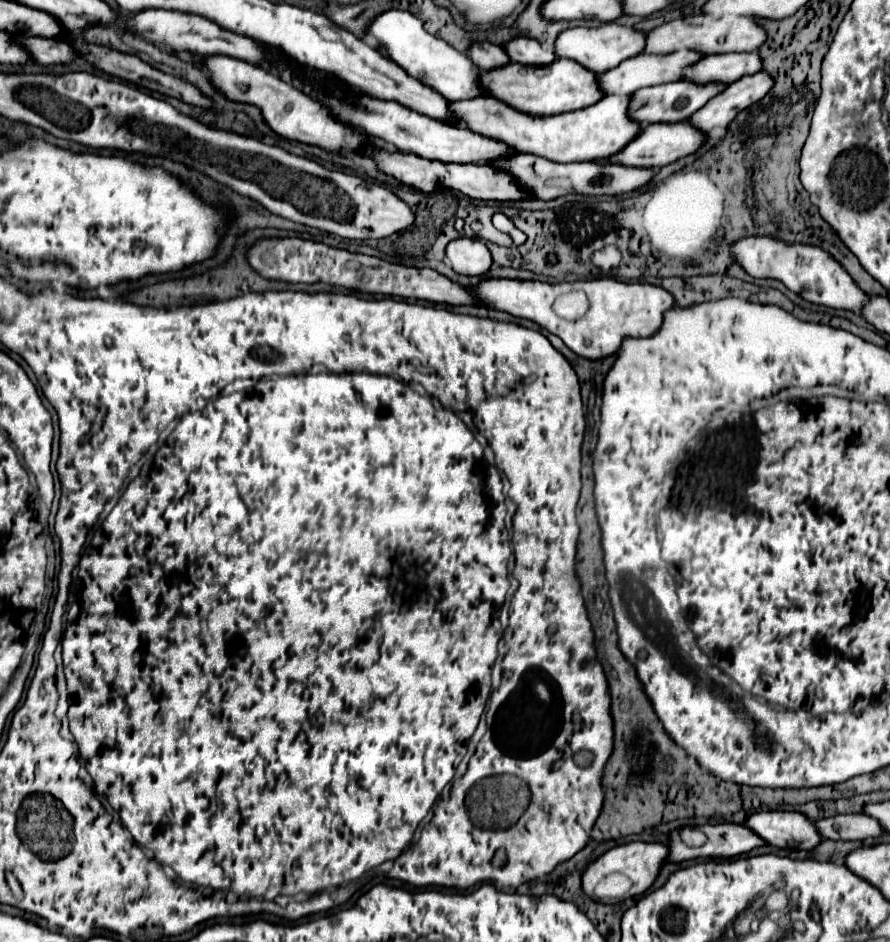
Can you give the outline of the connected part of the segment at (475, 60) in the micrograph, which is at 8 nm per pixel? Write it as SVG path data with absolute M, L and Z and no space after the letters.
M474 42L470 44L468 52L466 52L472 60L472 64L484 72L484 70L492 70L492 68L498 68L498 66L504 66L508 64L508 56L504 54L504 50L496 44L490 44L490 42Z

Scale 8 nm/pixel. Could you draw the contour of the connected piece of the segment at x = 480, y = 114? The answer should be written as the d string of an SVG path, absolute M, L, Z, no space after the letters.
M490 96L450 102L450 108L454 108L454 116L458 116L458 120L454 120L454 126L466 126L472 128L472 132L482 132L482 136L494 136L494 140L502 140L502 144L518 148L520 154L536 154L546 160L558 160L558 162L570 162L570 160L586 162L612 156L638 136L642 124L636 124L626 116L628 100L630 96L604 96L602 100L598 100L588 108L554 116L522 114Z

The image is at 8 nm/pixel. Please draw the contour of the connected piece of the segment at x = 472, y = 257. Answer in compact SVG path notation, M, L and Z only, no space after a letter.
M460 236L450 240L446 246L446 256L454 272L466 276L482 276L492 266L490 250L478 238Z

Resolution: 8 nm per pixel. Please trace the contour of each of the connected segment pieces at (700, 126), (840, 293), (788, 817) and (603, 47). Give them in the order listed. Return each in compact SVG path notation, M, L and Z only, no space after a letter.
M766 72L744 76L742 80L726 86L724 92L708 100L706 106L702 106L694 118L688 118L688 122L702 134L708 134L716 126L726 128L728 122L734 120L740 110L758 102L770 88L772 80Z
M750 236L742 238L732 246L734 258L740 266L754 278L776 278L784 282L792 292L800 294L804 300L858 312L866 304L866 294L854 284L848 272L824 250L806 244L784 244L782 240L770 236Z
M758 812L746 820L746 826L778 848L814 850L822 842L814 832L814 820L800 812Z
M610 22L610 24L602 24L600 28L578 26L578 28L564 30L556 38L554 54L556 54L556 58L570 58L594 74L602 74L610 68L616 68L620 62L640 54L642 48L644 48L644 34L642 32L636 32L634 28L626 28L626 26L618 26L618 24Z

